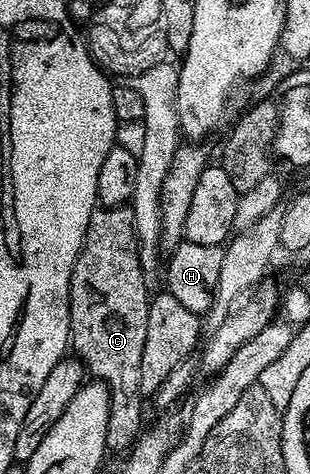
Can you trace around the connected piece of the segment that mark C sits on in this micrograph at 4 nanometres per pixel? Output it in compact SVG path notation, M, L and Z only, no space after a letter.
M130 205L126 206L99 206L89 216L87 234L83 238L83 247L75 261L75 267L71 273L71 311L69 312L69 328L71 329L70 349L74 357L83 363L86 373L92 379L105 383L109 388L109 428L105 432L108 451L123 450L130 451L136 439L144 427L143 423L143 402L145 395L141 392L141 352L145 349L145 328L149 328L149 293L147 294L147 282L143 267L139 265L139 240L135 236L135 214L131 211Z

